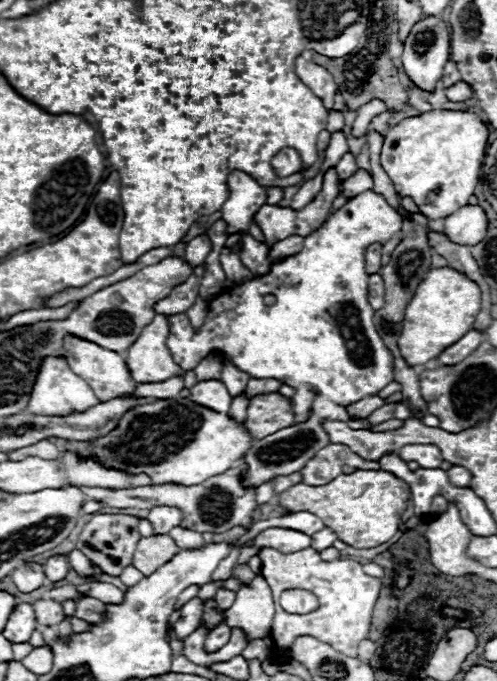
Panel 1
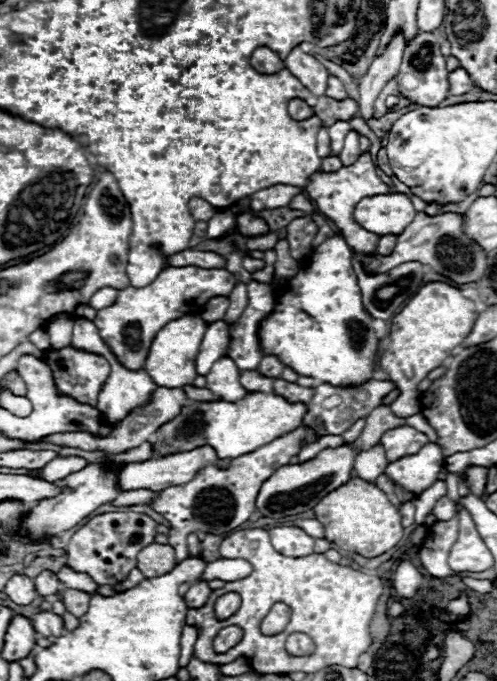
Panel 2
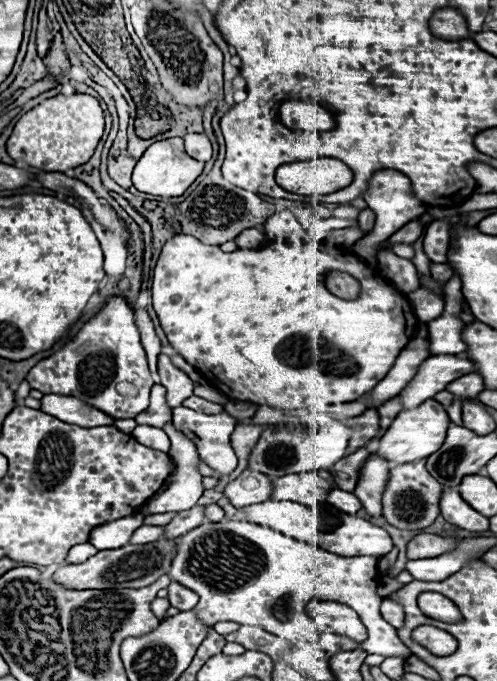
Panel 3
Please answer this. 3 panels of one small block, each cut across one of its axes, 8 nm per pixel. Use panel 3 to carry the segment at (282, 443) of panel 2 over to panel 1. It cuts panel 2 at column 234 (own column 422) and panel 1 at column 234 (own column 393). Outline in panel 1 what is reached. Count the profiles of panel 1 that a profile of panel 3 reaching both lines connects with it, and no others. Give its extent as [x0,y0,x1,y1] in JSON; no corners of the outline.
[78,464,256,532]

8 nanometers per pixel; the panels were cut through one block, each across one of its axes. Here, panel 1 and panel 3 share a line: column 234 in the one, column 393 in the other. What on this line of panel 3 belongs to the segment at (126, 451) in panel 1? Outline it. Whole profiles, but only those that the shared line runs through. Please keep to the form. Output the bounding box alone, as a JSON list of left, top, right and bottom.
[376,398,450,464]

